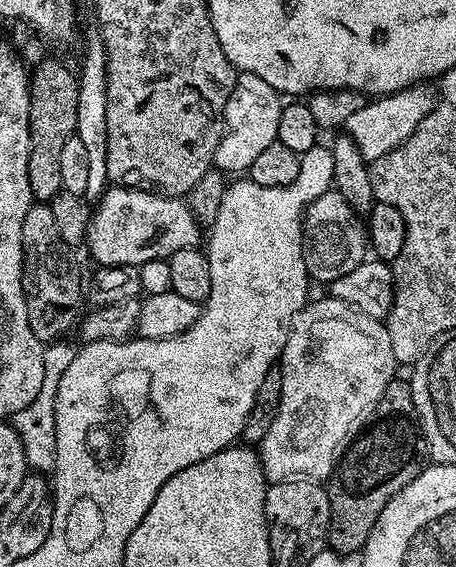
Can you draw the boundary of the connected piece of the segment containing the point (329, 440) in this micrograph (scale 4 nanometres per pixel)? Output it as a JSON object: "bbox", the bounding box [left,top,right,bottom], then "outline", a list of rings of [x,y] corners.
{"bbox":[259,296,399,483],"outline":[[[322,296],[318,302],[310,300],[297,313],[295,320],[291,324],[291,332],[287,336],[287,344],[283,348],[279,359],[279,369],[281,372],[279,408],[271,420],[271,428],[267,428],[267,436],[263,436],[263,440],[259,443],[261,467],[265,473],[265,477],[270,483],[328,479],[336,471],[341,457],[345,455],[346,450],[353,445],[354,440],[358,438],[361,431],[372,422],[373,415],[378,411],[377,405],[379,404],[379,400],[383,396],[383,392],[387,392],[387,384],[391,384],[395,380],[396,374],[393,373],[399,369],[399,363],[395,352],[391,352],[391,336],[389,335],[388,325],[382,319],[363,316],[363,312],[359,312],[353,306],[343,304],[337,298]]]}

